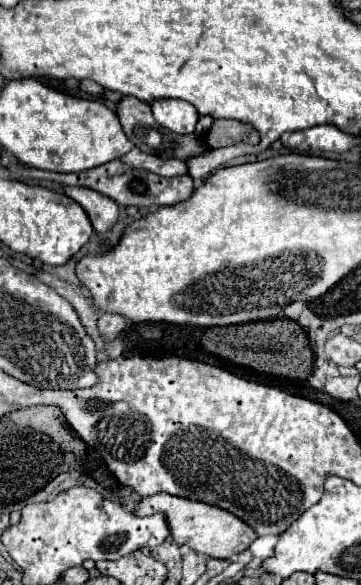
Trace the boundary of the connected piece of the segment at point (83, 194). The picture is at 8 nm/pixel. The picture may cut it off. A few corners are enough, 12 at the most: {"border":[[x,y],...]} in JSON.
{"border":[[64,187],[96,233],[116,225],[118,205],[86,187]]}

